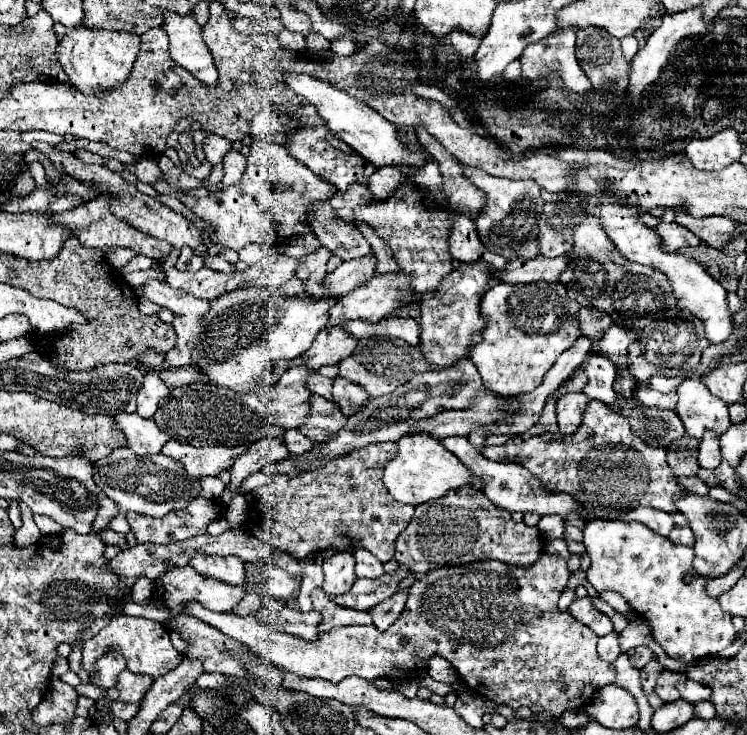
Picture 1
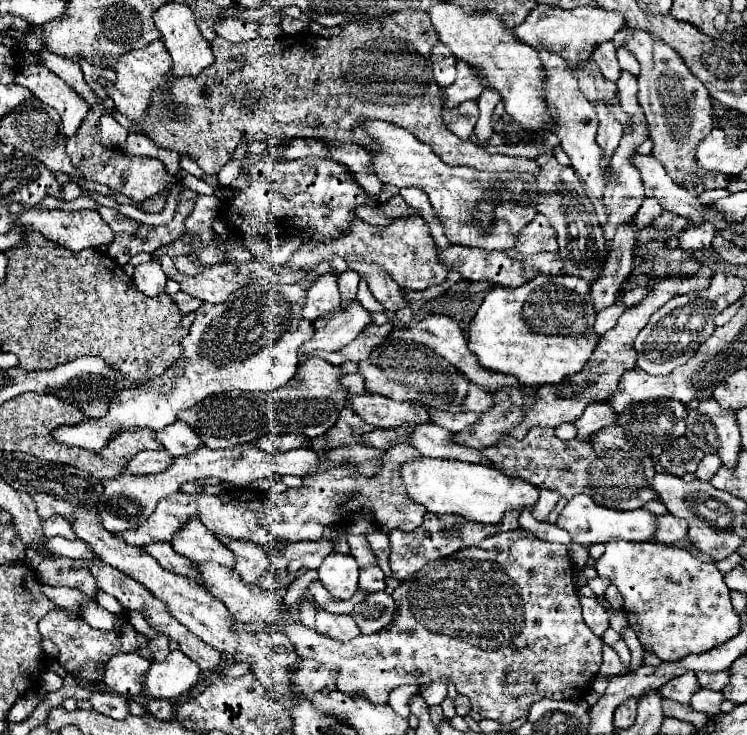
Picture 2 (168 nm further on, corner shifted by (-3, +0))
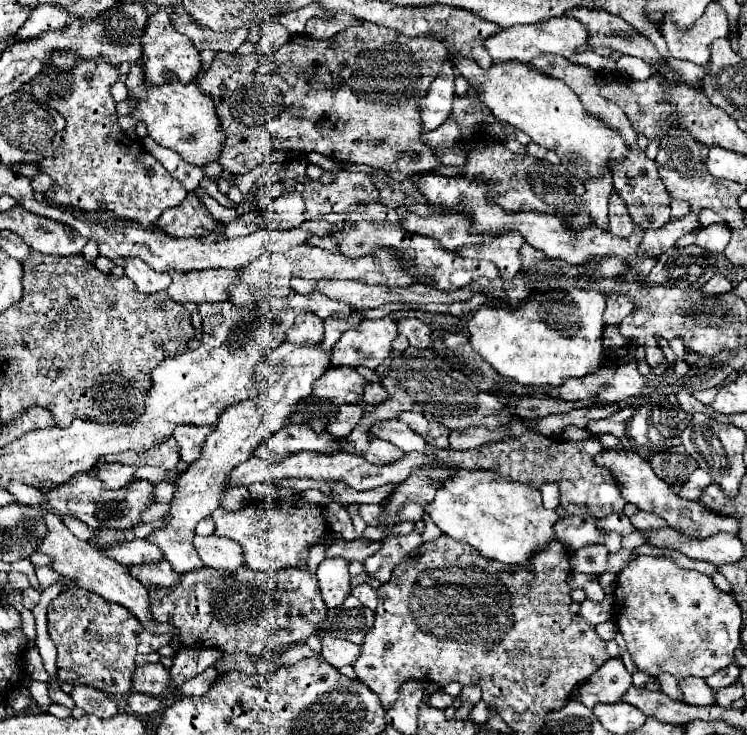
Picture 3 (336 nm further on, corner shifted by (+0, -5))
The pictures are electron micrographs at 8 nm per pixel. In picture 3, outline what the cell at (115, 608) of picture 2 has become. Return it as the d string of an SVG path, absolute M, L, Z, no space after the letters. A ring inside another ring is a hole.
M45 566L35 567L34 571L43 589L46 589L50 587L51 585L53 585L54 583L56 583L60 577L56 571Z

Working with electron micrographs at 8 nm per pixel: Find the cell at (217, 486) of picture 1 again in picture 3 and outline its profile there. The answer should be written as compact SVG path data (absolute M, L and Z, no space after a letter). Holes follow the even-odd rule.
M161 482L156 484L154 490L154 500L155 502L169 503L176 491L175 483Z

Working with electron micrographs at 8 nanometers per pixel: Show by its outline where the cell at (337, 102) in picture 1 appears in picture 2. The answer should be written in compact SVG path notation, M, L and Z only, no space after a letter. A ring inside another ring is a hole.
M365 122L365 132L379 144L377 150L371 150L379 180L397 188L423 190L429 196L435 216L445 228L449 244L481 250L507 250L515 246L521 228L537 214L535 204L539 202L539 192L535 180L525 182L515 172L495 174L465 166L449 166L411 132L387 122Z

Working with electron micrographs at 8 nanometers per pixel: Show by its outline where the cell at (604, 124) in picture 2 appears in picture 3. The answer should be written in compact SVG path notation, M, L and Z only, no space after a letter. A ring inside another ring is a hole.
M606 171L600 173L594 179L588 179L584 183L586 193L582 195L582 203L586 205L592 221L598 223L600 229L608 229L608 199L614 191L614 183L612 183L612 175Z

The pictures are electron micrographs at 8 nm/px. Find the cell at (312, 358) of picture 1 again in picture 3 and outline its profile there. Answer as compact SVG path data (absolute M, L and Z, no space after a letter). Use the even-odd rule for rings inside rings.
M392 317L384 319L364 319L360 325L356 325L356 331L346 331L340 341L332 349L332 365L350 365L350 367L368 367L376 369L390 353L392 341L398 335L396 321Z

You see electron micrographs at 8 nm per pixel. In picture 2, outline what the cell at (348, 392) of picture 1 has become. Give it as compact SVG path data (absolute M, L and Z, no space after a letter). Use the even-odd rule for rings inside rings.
M349 394L351 408L367 422L383 428L395 428L403 424L427 424L431 422L429 410L417 406L415 402L395 402L385 396L353 396Z

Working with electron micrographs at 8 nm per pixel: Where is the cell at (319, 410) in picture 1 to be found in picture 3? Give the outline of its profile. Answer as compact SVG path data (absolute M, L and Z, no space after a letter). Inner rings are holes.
M368 431L368 437L370 437L370 445L368 445L368 451L364 453L364 457L368 461L372 461L372 463L390 463L394 459L400 459L400 455L404 455L398 447L392 447L388 441L378 439L370 431Z

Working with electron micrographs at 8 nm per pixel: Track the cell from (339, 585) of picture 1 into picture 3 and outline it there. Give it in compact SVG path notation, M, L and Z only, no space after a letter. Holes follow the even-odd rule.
M324 559L316 571L316 579L324 597L324 603L330 609L340 607L340 603L350 595L352 577L348 573L346 559Z

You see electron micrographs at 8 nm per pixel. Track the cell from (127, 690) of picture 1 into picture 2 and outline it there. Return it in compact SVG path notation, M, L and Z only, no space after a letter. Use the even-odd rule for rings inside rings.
M173 650L163 662L151 664L143 680L143 694L147 698L177 698L197 682L199 672L199 666L195 666L191 658L181 650Z

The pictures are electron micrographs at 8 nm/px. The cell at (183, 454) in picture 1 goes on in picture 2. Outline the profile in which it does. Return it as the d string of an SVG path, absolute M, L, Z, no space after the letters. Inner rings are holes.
M159 450L159 452L139 452L131 462L127 462L127 472L129 474L155 474L155 472L161 472L165 470L169 464L173 462L173 458L165 452L165 450Z

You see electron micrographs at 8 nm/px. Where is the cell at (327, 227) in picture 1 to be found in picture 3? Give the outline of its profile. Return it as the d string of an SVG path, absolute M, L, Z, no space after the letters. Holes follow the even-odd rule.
M400 317L398 319L398 331L410 339L412 347L428 349L432 343L432 329L422 323L418 317Z

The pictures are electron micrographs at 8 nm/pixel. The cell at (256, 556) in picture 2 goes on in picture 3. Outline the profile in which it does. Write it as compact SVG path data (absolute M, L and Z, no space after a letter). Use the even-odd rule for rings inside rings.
M196 535L194 547L206 567L220 569L226 573L234 573L240 567L244 567L242 547L232 539L224 539L224 537L216 537L216 535L210 535L210 537Z

